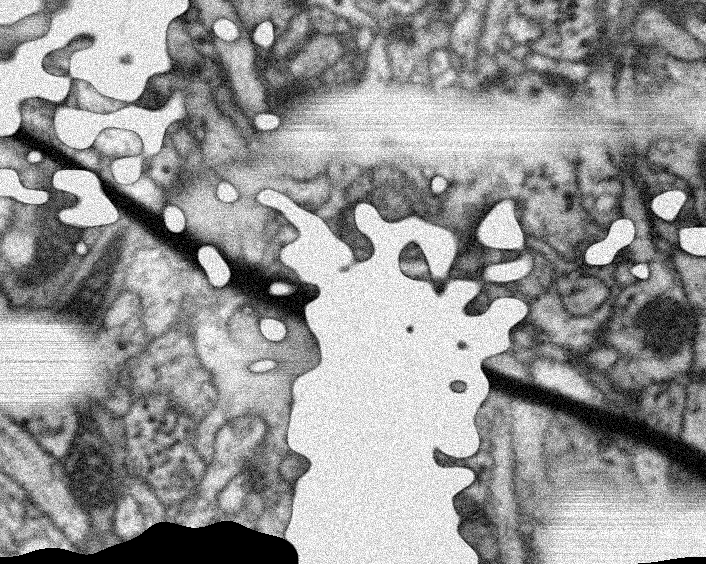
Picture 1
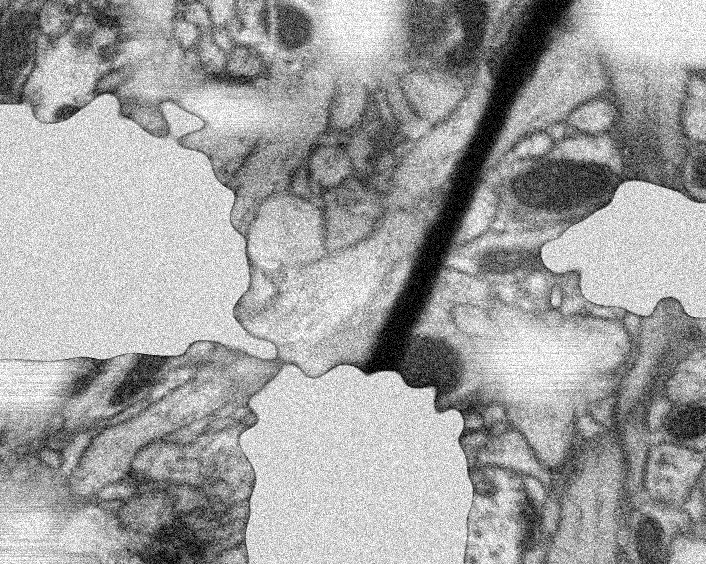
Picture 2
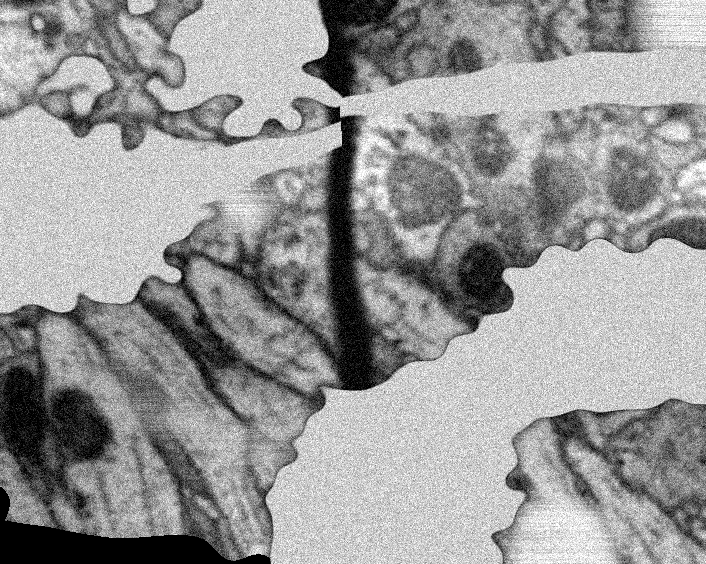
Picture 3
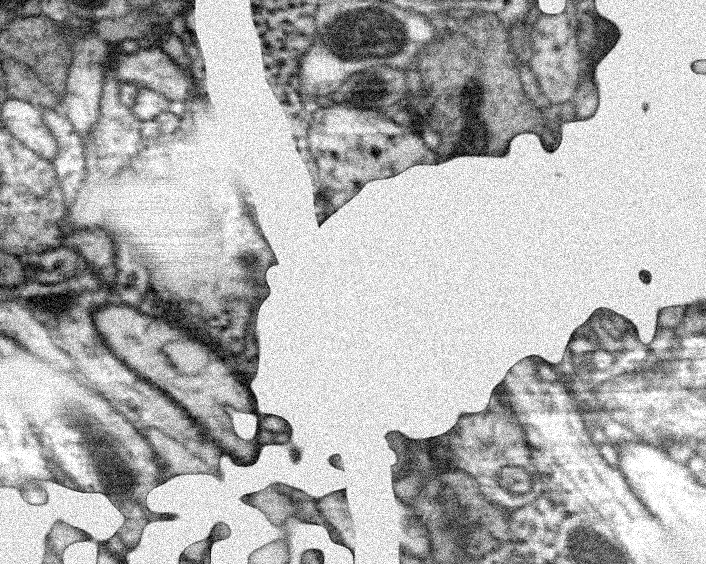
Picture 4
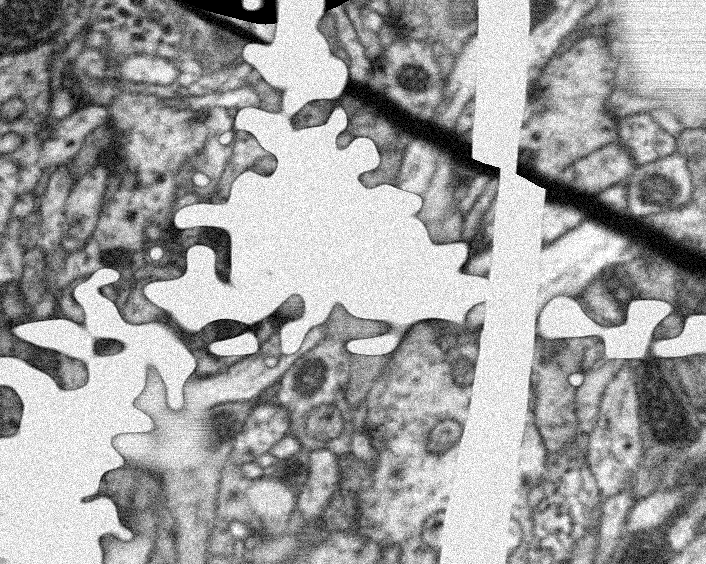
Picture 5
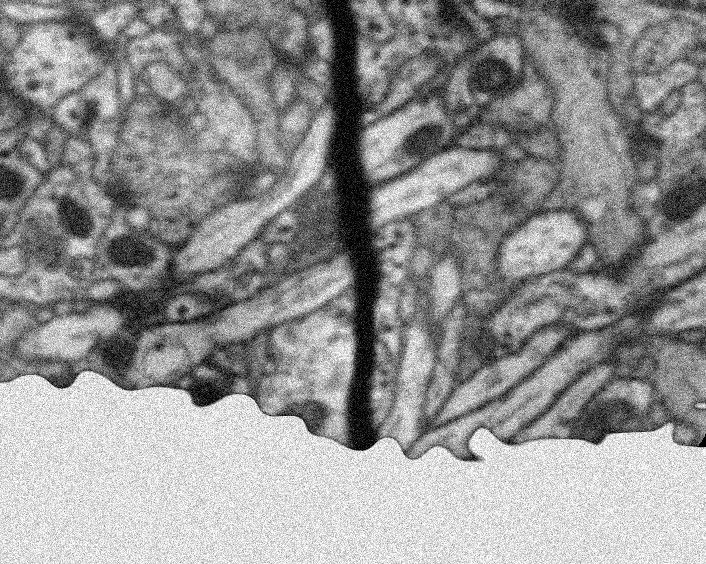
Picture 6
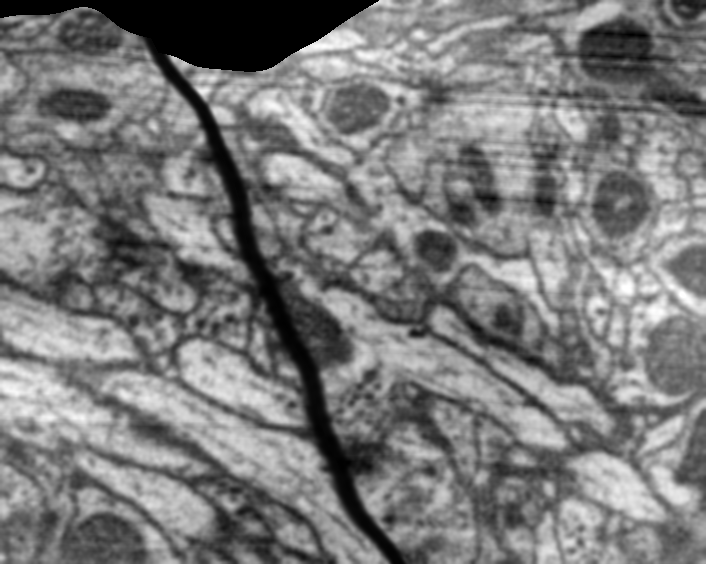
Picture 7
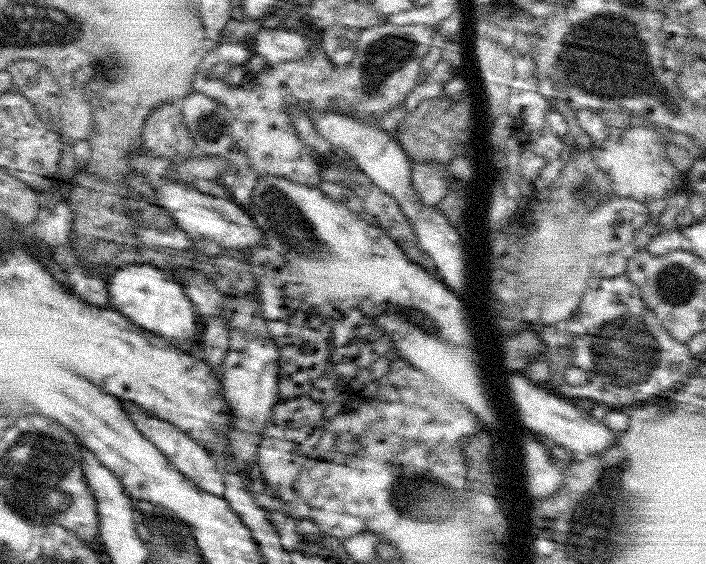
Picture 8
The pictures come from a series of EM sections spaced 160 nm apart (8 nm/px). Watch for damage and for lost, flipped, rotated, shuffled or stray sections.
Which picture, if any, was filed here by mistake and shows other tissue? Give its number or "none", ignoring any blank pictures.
2

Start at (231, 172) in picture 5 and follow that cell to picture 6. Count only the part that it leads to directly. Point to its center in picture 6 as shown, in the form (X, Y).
(160, 44)

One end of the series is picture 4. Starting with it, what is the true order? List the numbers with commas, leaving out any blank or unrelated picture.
4, 3, 7, 8, 6, 5, 1

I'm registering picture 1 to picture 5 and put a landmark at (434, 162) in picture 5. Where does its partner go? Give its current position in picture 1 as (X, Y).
(257, 139)

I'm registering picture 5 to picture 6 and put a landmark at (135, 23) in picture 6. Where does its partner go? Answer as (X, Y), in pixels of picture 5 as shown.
(239, 96)

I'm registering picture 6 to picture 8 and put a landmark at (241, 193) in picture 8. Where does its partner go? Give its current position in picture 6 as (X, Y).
(448, 140)

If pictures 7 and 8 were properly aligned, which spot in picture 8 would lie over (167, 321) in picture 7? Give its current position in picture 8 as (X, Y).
(124, 255)

